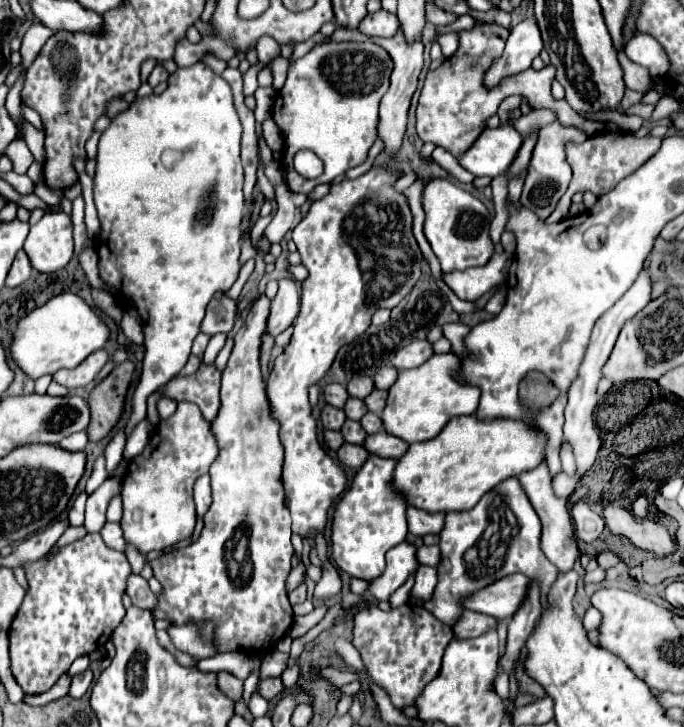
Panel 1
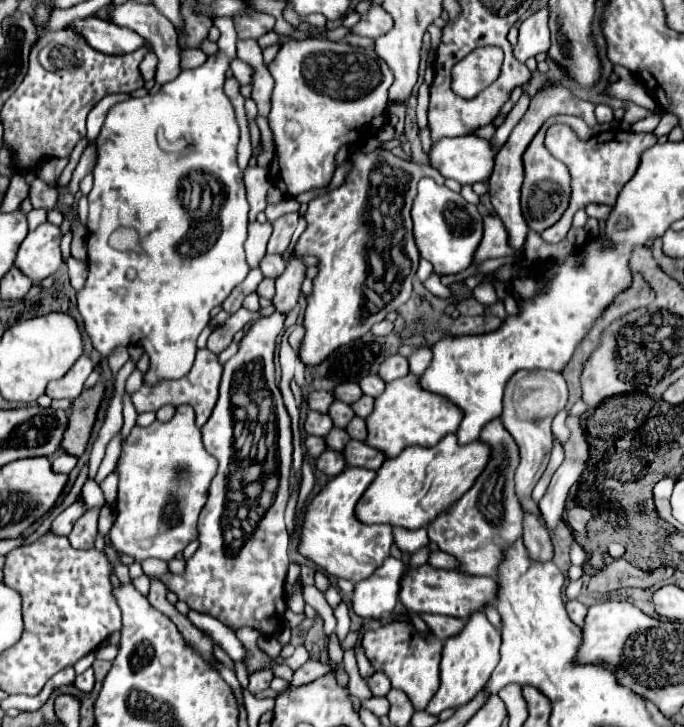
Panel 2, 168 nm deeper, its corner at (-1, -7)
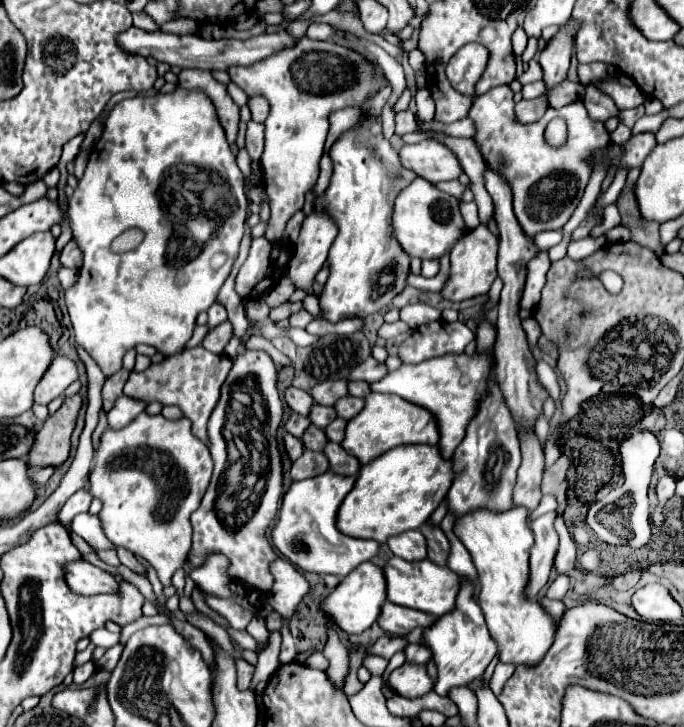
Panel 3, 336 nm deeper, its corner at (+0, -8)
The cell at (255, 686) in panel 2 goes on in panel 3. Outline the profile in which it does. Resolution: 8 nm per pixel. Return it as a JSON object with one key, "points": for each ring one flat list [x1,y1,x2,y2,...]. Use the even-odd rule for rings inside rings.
{"points":[[237,660,237,688,241,688,241,690,247,690,247,686,249,686,249,682,251,682,251,676,253,676,253,666,249,664,249,662,245,662,245,660]]}

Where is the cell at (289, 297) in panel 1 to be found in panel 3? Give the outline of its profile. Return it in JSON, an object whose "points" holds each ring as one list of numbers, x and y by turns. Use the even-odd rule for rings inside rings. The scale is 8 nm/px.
{"points":[[313,210,301,226,297,254,287,268,287,276,297,288,309,290,315,274,327,260,327,252,337,236,337,226,325,210]]}

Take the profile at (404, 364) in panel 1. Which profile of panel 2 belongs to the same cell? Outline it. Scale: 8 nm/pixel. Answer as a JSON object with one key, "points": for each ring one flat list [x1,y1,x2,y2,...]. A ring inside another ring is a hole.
{"points":[[392,355,392,357,388,357,382,365,380,365,380,369,378,369,378,375,386,381,386,383,390,383,390,381,394,381,394,379,400,379,400,377,406,377,410,371,408,371,408,359,406,357,402,357,402,355]]}

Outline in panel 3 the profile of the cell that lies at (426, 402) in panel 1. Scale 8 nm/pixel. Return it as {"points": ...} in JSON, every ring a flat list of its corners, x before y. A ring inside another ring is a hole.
{"points":[[369,394,365,398,363,410,347,422,345,440,341,442,343,450,355,456,361,464,385,454,391,448,405,444,429,444,435,446,439,440,439,430,435,418,411,402,405,402,393,394]]}

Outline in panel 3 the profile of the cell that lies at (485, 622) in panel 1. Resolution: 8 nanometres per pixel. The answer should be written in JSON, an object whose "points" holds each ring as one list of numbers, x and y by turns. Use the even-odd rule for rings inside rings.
{"points":[[385,602,381,608,381,616,377,618,379,628,391,636,407,636,413,628,417,626,427,628,433,622,435,622,435,616,429,616,425,612,411,610,411,608,401,608,393,602]]}

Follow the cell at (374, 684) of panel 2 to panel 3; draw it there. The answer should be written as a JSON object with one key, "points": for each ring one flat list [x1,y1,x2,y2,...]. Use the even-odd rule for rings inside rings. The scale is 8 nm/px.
{"points":[[365,654,365,656,363,656,363,666,365,666,371,674,383,676,383,672,385,672,385,668,387,668,387,660,381,658,381,656,375,656,375,654]]}

